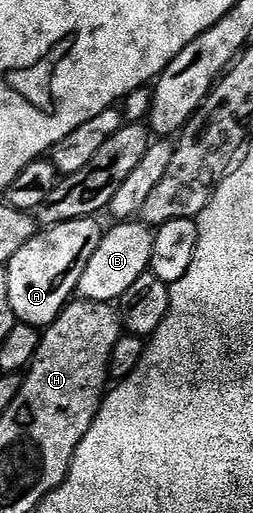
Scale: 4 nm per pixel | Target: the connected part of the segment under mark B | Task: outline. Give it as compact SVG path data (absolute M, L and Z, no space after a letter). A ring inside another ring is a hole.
M117 222L112 226L110 232L108 229L102 235L95 254L91 254L91 262L87 262L87 270L83 270L83 278L79 278L76 295L80 299L113 304L149 271L154 229L144 222Z

